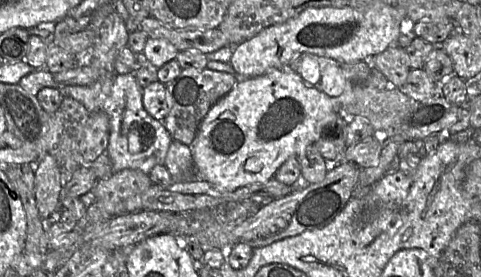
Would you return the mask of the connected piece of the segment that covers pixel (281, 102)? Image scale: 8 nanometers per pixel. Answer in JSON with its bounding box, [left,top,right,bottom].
[190,68,343,191]

